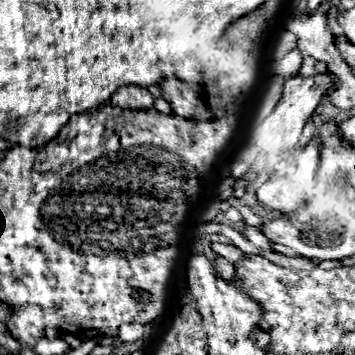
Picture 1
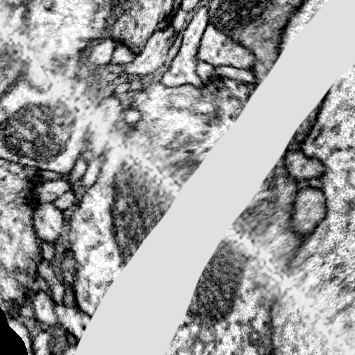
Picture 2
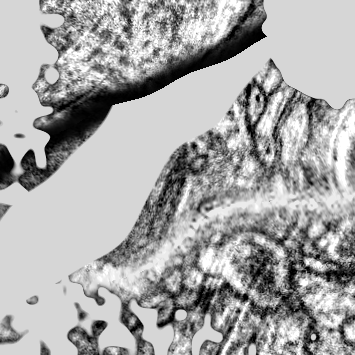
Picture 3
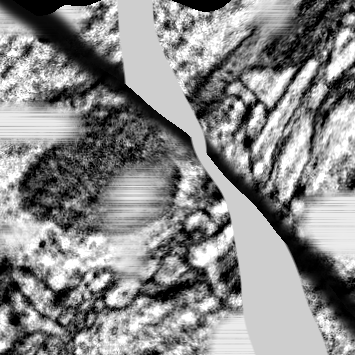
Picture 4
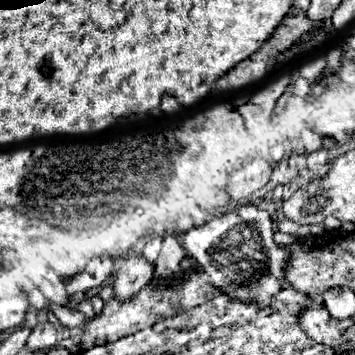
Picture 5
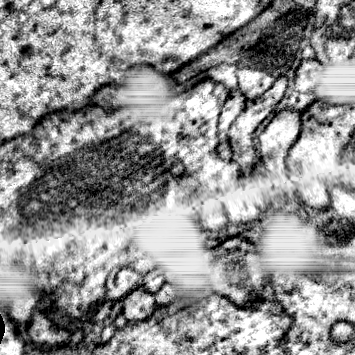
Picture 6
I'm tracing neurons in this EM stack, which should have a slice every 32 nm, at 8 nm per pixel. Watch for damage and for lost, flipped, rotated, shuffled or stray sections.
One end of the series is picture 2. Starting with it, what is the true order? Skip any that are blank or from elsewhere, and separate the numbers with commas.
2, 5, 4, 3, 6, 1

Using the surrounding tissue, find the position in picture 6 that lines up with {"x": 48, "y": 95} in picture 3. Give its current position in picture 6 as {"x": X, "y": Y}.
{"x": 75, "y": 97}

